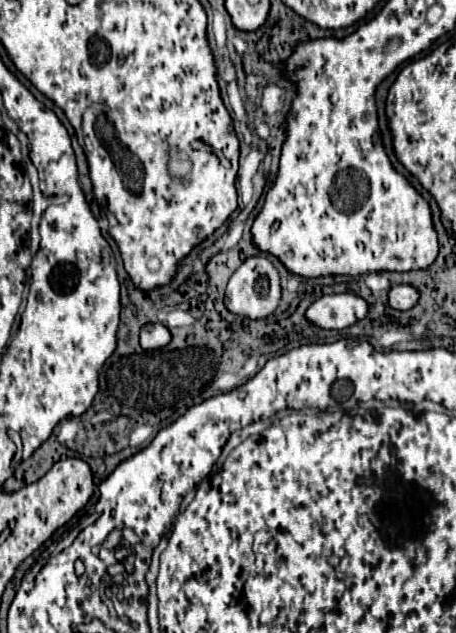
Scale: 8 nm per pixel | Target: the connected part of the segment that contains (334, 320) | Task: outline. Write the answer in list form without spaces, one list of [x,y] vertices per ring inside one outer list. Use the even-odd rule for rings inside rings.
[[[352,292],[322,296],[306,310],[306,318],[312,324],[326,330],[348,328],[354,322],[364,320],[366,314],[368,314],[368,302]]]

